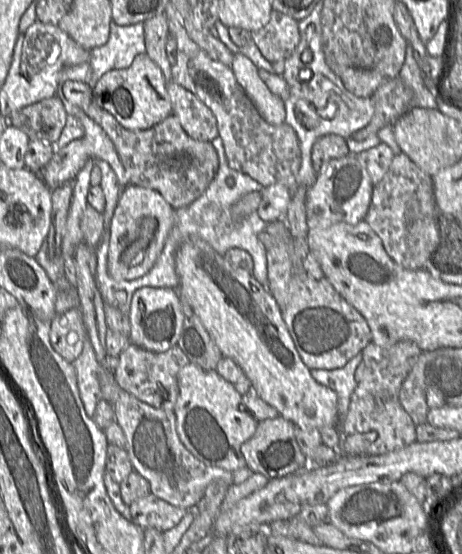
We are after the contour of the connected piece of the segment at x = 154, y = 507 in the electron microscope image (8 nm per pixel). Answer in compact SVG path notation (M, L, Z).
M149 493L129 505L130 521L143 531L155 528L165 532L176 526L187 509L169 504L168 502Z

